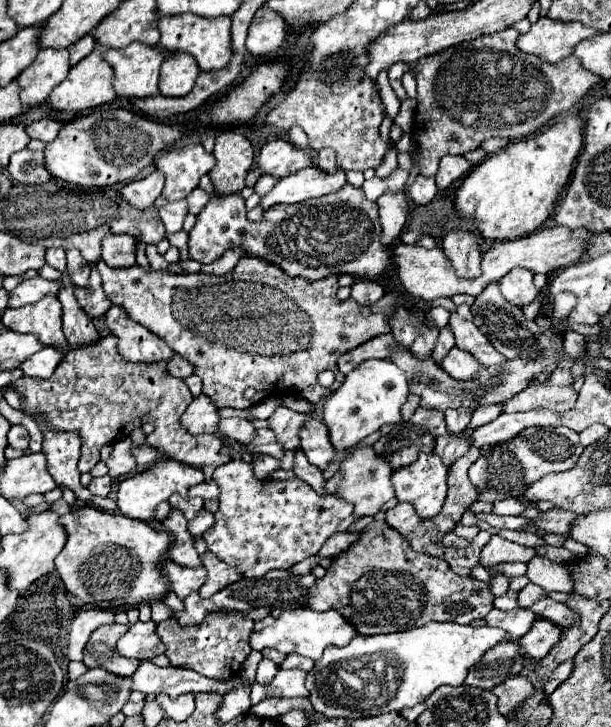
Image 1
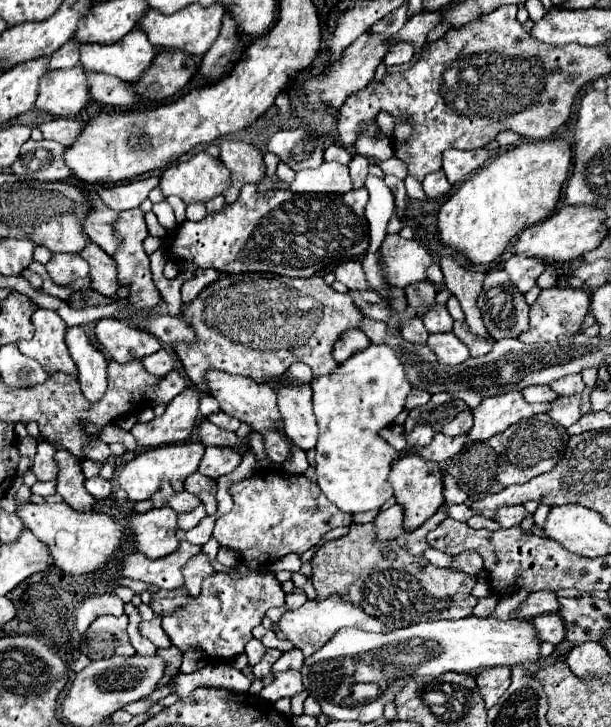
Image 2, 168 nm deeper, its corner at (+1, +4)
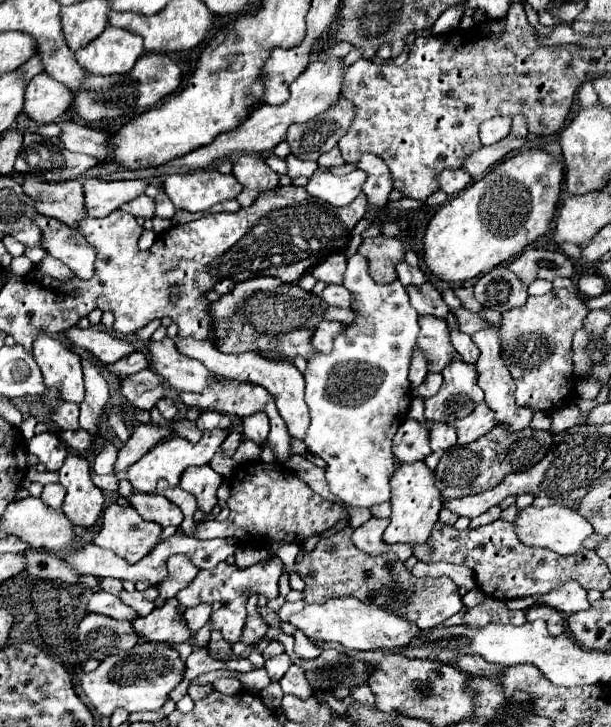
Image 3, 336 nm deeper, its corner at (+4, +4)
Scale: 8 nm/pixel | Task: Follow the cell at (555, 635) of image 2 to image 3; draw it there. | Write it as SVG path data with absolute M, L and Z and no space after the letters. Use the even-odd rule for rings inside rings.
M531 607L527 609L527 621L543 619L547 623L547 631L551 635L561 635L563 633L563 615L555 611L553 607Z

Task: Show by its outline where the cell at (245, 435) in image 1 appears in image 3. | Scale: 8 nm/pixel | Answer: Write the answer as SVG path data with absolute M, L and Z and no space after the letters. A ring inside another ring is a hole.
M203 411L201 417L197 419L197 427L203 429L203 431L211 431L211 429L231 429L231 419L225 413Z

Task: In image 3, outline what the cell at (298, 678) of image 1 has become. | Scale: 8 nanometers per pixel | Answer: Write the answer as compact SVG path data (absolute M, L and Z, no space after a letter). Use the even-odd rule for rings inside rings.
M293 665L285 673L285 677L279 681L279 685L281 685L283 693L291 693L291 695L295 695L299 699L309 699L311 697L309 683L305 683L305 675L303 675L301 667L297 667L297 665Z

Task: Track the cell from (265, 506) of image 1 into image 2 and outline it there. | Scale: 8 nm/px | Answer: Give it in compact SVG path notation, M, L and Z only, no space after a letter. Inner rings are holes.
M264 471L230 485L230 493L234 497L234 507L230 513L216 519L214 537L222 547L238 551L244 561L268 563L268 559L280 559L288 553L302 555L318 545L324 533L352 525L352 515L330 503L320 487L304 475L286 477Z

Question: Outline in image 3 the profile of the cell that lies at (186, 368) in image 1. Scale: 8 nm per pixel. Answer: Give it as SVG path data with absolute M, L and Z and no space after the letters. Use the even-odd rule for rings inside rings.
M135 351L133 355L127 355L125 359L113 363L113 365L107 365L107 369L119 377L127 377L127 375L133 375L133 373L139 373L143 369L149 367L149 359L145 353L141 351Z

